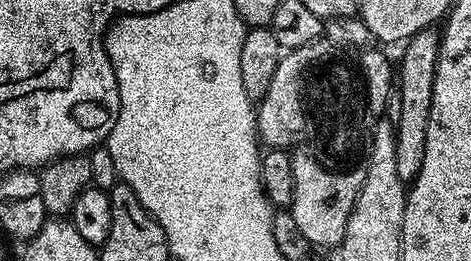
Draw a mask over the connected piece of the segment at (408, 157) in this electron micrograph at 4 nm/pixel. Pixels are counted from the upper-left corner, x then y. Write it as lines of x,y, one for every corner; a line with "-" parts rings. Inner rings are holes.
416,39
404,41
405,53
399,60
399,122
395,126
395,143
391,157
392,167
397,177
406,182
416,180
419,170
423,166
423,150
427,146
427,122
433,101
433,87
435,86
435,70
437,69
437,55
440,54
440,45
417,48

